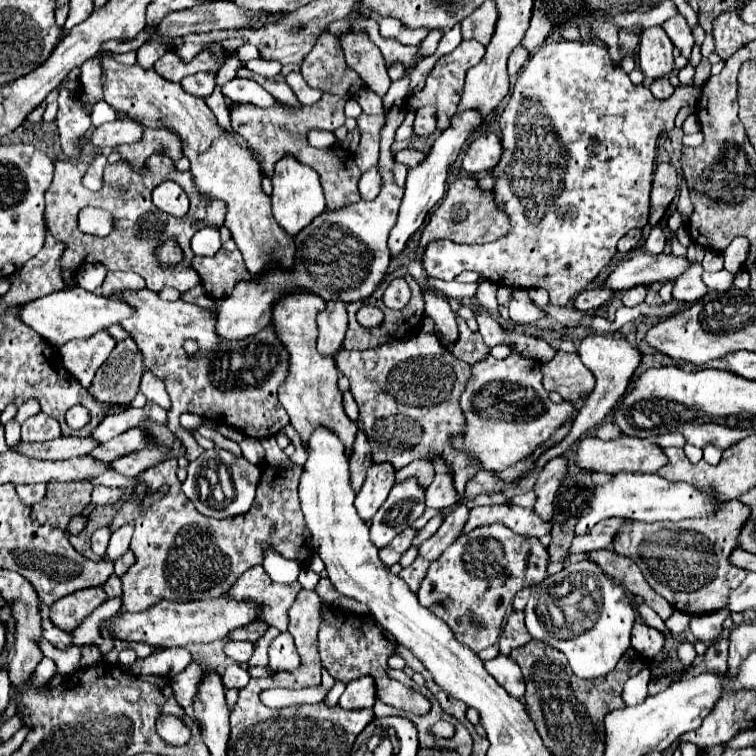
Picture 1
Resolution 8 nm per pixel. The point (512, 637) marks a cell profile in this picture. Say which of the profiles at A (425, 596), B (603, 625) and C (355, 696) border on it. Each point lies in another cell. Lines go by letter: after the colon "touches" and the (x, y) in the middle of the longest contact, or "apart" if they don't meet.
A: touches (502, 628)
B: touches (526, 627)
C: apart

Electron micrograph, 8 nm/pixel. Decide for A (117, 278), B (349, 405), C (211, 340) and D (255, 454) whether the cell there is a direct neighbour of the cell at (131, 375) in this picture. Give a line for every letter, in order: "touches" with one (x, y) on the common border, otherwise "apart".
A: apart
B: apart
C: touches (139, 351)
D: apart

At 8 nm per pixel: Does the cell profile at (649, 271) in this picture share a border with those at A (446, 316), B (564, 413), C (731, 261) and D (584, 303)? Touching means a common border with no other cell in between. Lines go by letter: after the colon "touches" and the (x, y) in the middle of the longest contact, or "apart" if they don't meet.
A: apart
B: apart
C: apart
D: touches (611, 288)

